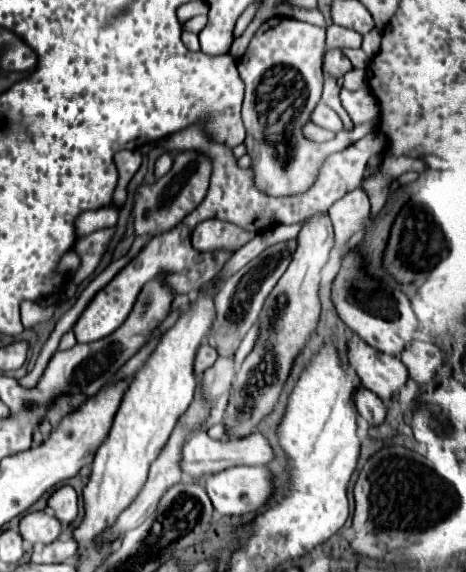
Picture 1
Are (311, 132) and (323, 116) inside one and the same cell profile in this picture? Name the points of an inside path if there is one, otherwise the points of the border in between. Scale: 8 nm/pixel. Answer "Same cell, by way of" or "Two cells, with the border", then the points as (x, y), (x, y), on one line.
Two cells, with the border (311, 121), (314, 124), (317, 124), (318, 126), (321, 126), (326, 130), (331, 130), (335, 133)

